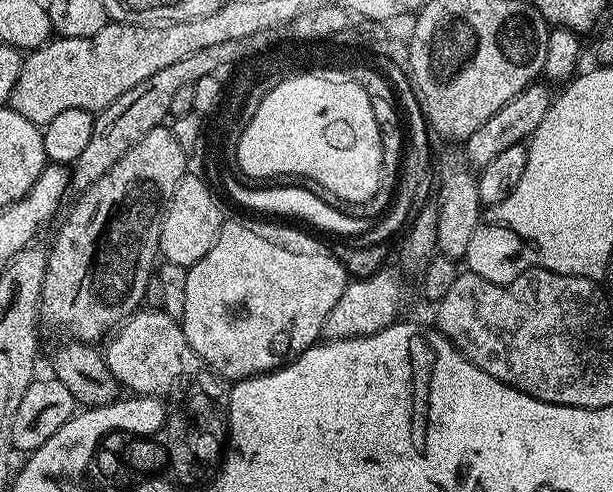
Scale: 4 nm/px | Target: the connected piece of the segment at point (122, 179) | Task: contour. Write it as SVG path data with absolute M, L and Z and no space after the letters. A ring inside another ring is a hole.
M172 128L152 129L135 143L135 147L125 152L123 159L119 159L107 175L80 194L81 199L62 225L53 249L48 250L49 263L41 292L41 317L44 320L54 321L63 332L70 333L67 334L70 338L97 343L100 337L108 338L142 308L159 261L162 207L173 200L175 187L179 187L181 178L186 176L185 157L187 151L179 147Z

